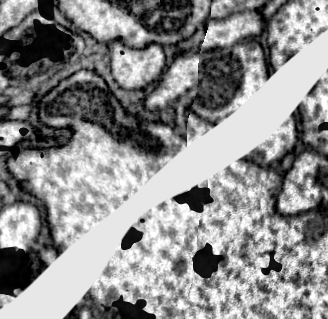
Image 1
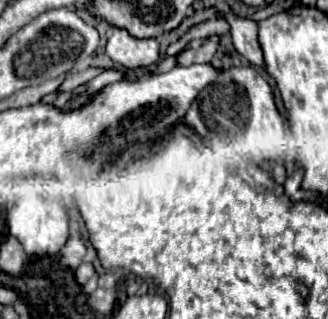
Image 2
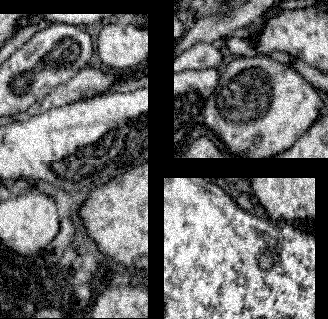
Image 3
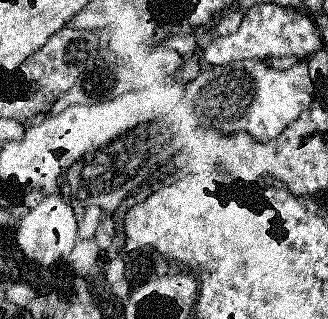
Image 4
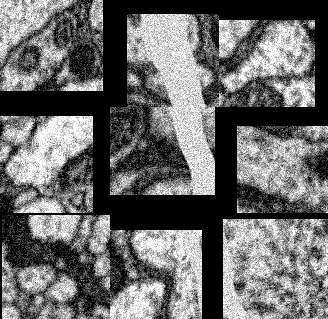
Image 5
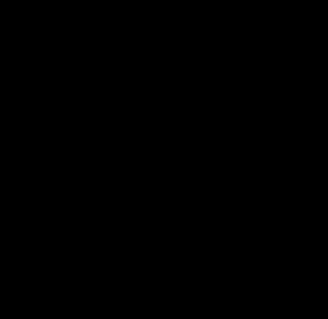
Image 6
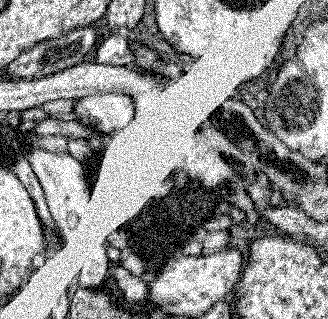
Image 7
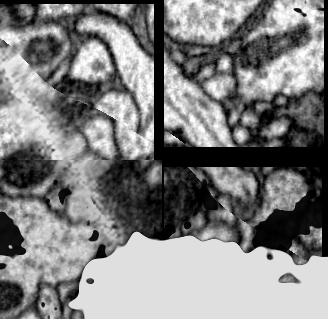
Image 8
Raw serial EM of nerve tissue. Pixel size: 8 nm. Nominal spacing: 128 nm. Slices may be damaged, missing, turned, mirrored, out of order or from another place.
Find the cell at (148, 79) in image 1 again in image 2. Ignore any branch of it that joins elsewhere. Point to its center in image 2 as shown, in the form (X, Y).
(125, 51)

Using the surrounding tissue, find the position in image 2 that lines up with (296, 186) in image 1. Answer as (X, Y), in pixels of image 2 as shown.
(293, 184)

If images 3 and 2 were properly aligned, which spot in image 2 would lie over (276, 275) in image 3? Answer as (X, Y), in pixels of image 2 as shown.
(297, 259)

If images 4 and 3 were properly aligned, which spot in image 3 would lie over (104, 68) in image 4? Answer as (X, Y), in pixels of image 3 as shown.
(94, 67)

